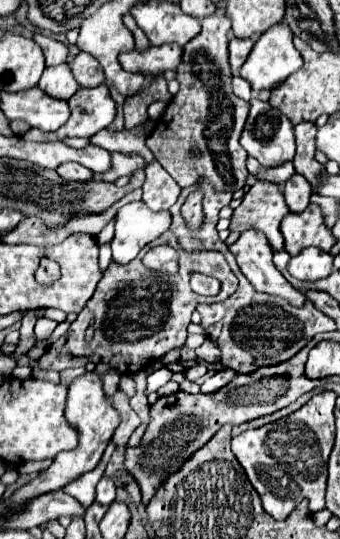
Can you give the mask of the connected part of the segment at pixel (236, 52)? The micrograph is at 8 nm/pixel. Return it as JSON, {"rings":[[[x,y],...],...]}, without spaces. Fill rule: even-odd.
{"rings":[[[233,37],[229,41],[229,61],[231,61],[231,69],[235,73],[245,63],[245,59],[251,53],[253,45],[255,45],[255,39],[237,39],[237,37]]]}

